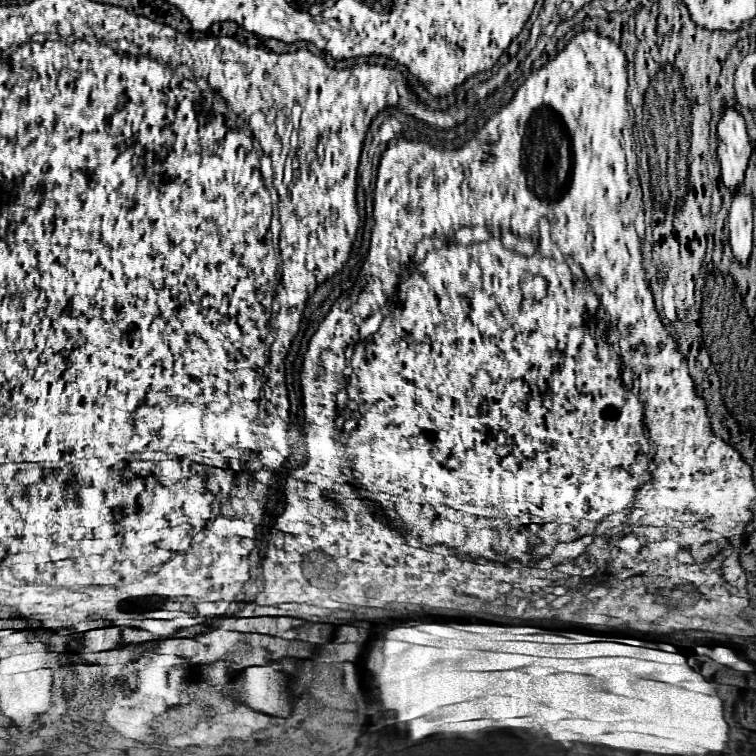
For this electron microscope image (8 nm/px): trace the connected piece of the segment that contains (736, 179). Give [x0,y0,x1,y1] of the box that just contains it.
[716,107,752,191]

